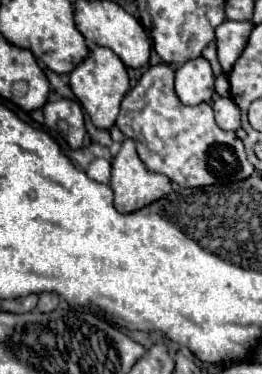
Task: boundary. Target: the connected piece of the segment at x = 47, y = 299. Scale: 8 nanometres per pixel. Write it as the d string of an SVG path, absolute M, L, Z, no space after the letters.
M44 292L44 294L40 294L38 310L40 310L40 312L52 312L52 310L58 306L58 300L60 300L58 294L54 294L54 292Z

